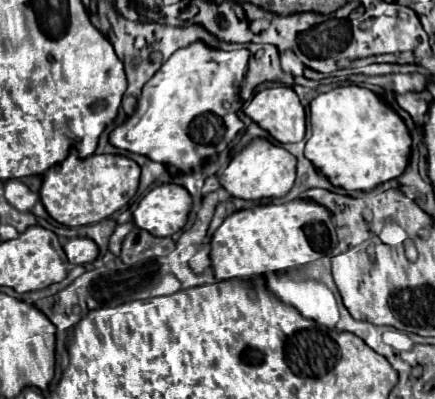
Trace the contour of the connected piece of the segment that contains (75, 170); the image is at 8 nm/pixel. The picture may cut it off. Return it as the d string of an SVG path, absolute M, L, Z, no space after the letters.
M71 150L65 162L47 170L39 196L49 216L59 224L85 226L101 222L121 210L135 196L137 186L139 166L131 158L119 154L91 154L89 158L79 158L77 152Z

